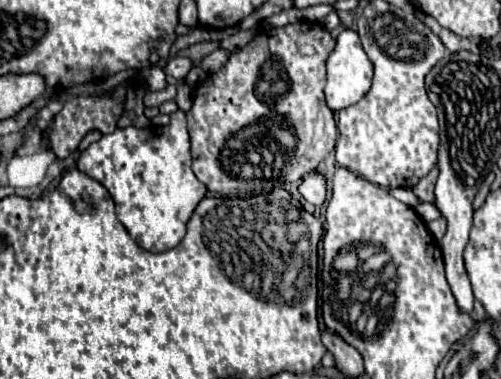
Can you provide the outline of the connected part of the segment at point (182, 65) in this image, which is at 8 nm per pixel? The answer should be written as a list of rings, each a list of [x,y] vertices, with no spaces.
[[[174,57],[174,59],[170,59],[170,61],[164,65],[164,73],[168,73],[168,75],[172,75],[174,79],[182,81],[182,79],[190,73],[192,67],[194,67],[194,61],[192,61],[192,59],[188,59],[188,57]]]

